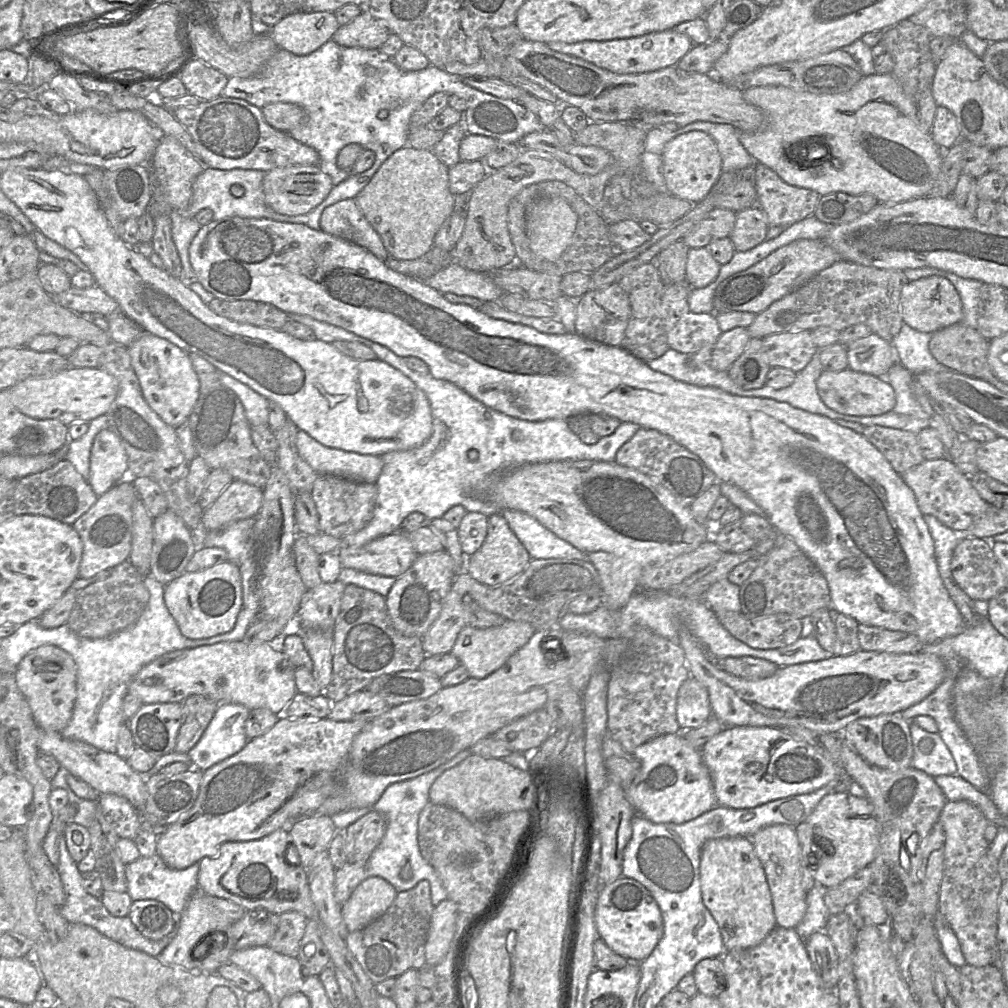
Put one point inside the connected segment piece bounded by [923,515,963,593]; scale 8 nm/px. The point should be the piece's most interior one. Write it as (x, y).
(945, 540)

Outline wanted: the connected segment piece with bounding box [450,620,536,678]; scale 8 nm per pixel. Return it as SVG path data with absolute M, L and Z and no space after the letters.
M506 620L500 626L486 629L467 625L460 631L450 653L467 669L470 677L484 678L503 666L517 650L530 640L535 630L527 622L512 620Z

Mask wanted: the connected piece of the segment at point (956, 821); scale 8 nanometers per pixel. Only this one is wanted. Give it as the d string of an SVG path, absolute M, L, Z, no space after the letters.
M967 801L946 802L938 821L945 833L944 869L962 865L969 859L978 859L986 853L989 843L985 839L985 830L989 824L979 808Z

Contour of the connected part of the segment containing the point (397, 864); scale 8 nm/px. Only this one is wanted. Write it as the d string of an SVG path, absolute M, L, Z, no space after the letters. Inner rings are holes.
M470 749L462 750L452 759L429 772L412 779L389 785L384 790L379 800L372 806L348 809L330 816L338 831L345 830L350 824L372 810L381 813L386 818L385 834L366 863L366 869L369 876L383 878L394 887L397 893L410 890L420 881L425 880L428 881L430 885L430 898L434 907L441 901L448 899L446 889L444 888L438 873L420 853L418 846L418 819L421 811L429 802L429 791L433 782L443 772L458 765L471 754L473 753ZM406 865L410 867L412 876L408 880L403 880L400 878L400 872Z

